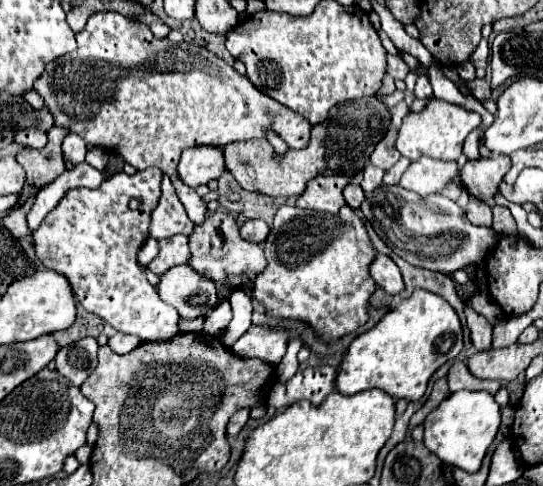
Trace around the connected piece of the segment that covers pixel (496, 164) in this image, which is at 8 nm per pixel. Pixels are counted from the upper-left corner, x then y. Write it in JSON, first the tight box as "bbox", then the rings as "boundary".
{"bbox":[461,154,511,202],"boundary":[[[505,154],[467,160],[461,168],[461,180],[471,196],[487,202],[497,194],[497,186],[509,168],[511,160]]]}

